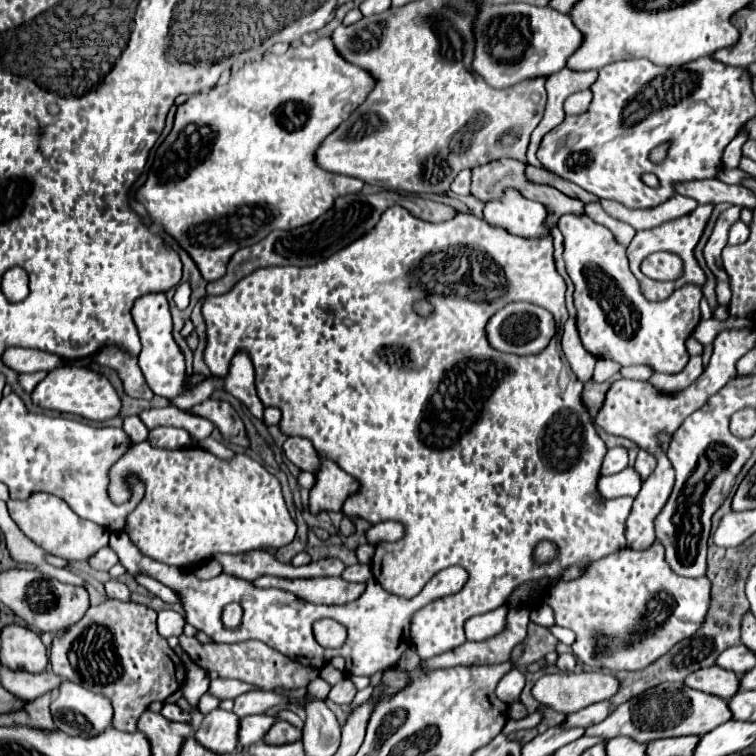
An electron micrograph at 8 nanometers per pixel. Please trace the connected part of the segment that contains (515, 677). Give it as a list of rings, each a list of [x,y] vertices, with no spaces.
[[[512,667],[508,674],[504,675],[497,684],[495,694],[508,705],[514,704],[524,688],[524,674],[516,667]]]

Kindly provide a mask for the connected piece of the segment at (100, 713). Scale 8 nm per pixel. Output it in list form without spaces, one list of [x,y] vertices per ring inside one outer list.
[[[64,680],[58,698],[50,704],[58,730],[70,736],[92,738],[112,726],[114,710],[108,698]]]

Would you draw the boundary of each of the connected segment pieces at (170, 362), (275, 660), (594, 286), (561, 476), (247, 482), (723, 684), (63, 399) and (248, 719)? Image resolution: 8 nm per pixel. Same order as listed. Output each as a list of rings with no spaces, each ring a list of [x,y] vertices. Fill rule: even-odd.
[[[166,294],[142,296],[132,308],[132,316],[134,316],[134,324],[138,328],[140,342],[142,342],[142,352],[138,356],[138,364],[142,368],[148,388],[154,394],[172,400],[172,404],[178,406],[180,410],[190,410],[194,404],[200,404],[206,398],[210,398],[214,390],[224,390],[224,380],[220,380],[220,378],[206,378],[196,388],[192,388],[188,392],[184,390],[184,378],[186,378],[184,376],[184,356],[172,338],[172,318],[170,318]]]
[[[186,634],[180,636],[180,646],[186,650],[186,654],[198,664],[202,670],[214,670],[220,678],[234,678],[246,684],[252,684],[260,690],[296,690],[306,688],[314,678],[318,678],[316,668],[308,668],[300,664],[298,660],[292,660],[278,650],[270,648],[268,644],[260,640],[246,640],[236,644],[200,644],[196,638],[188,638]]]
[[[566,214],[560,218],[560,232],[564,236],[566,272],[574,282],[574,306],[578,310],[576,325],[584,348],[596,358],[610,358],[620,366],[644,364],[650,366],[654,372],[664,374],[680,372],[690,360],[684,342],[700,322],[700,298],[702,298],[700,286],[684,284],[682,288],[672,292],[672,302],[648,302],[640,294],[638,280],[628,268],[626,248],[614,240],[614,236],[610,234],[610,230],[606,230],[606,226],[598,226],[587,215]]]
[[[396,204],[382,214],[380,222],[370,232],[366,232],[364,236],[360,236],[358,240],[348,244],[346,248],[338,250],[330,258],[318,262],[316,266],[258,268],[252,274],[238,280],[230,292],[226,292],[222,296],[206,296],[206,300],[202,304],[202,316],[206,322],[204,362],[210,368],[210,372],[212,374],[228,374],[232,358],[240,350],[246,352],[250,356],[252,364],[256,364],[254,370],[256,370],[258,398],[262,400],[264,406],[276,406],[282,412],[282,420],[280,420],[282,432],[290,434],[290,436],[308,438],[320,456],[330,458],[344,472],[348,472],[350,476],[354,476],[360,482],[362,492],[358,492],[356,496],[350,496],[350,500],[346,500],[346,508],[344,508],[346,514],[350,518],[352,516],[366,518],[368,522],[396,520],[396,522],[404,524],[404,538],[400,538],[398,542],[392,542],[392,544],[380,542],[376,546],[370,568],[372,576],[382,584],[382,588],[390,594],[400,596],[400,598],[412,598],[424,588],[424,584],[434,574],[438,574],[440,570],[444,570],[448,566],[458,564],[468,572],[468,582],[464,584],[464,588],[460,592],[438,598],[438,600],[430,602],[430,606],[424,606],[422,614],[412,616],[410,636],[412,636],[416,652],[424,660],[462,646],[466,640],[464,638],[464,622],[476,614],[484,614],[484,612],[490,612],[490,610],[504,606],[518,586],[522,586],[526,582],[536,584],[544,578],[548,578],[550,582],[556,582],[558,578],[562,578],[562,574],[570,566],[584,568],[584,566],[604,558],[606,554],[614,554],[616,550],[626,546],[624,522],[630,514],[634,498],[624,496],[624,498],[604,500],[598,492],[598,478],[600,478],[602,460],[606,456],[606,444],[598,436],[594,422],[590,418],[588,406],[582,400],[584,384],[576,378],[576,374],[570,370],[570,366],[564,358],[564,352],[560,346],[562,336],[558,334],[556,340],[552,340],[550,346],[544,348],[540,354],[514,356],[514,354],[496,352],[488,344],[486,332],[484,332],[488,318],[492,318],[494,312],[498,312],[500,308],[504,308],[510,302],[526,300],[530,304],[538,304],[538,306],[550,310],[552,314],[558,314],[558,318],[568,318],[564,292],[566,292],[566,282],[556,270],[552,236],[522,238],[522,236],[510,234],[508,230],[502,230],[500,226],[490,226],[486,220],[482,220],[474,214],[468,214],[468,212],[458,212],[454,218],[434,224],[434,222],[426,222],[426,220],[412,216],[406,208]],[[470,268],[480,268],[482,282],[478,282],[478,300],[470,300],[468,286],[460,286],[464,282],[468,284],[466,278],[470,278],[468,276],[472,272]],[[426,296],[434,304],[434,314],[430,318],[420,318],[412,310],[412,304],[414,304],[414,300],[426,298]],[[280,382],[290,382],[290,390],[280,390]],[[540,540],[552,540],[560,546],[558,560],[554,560],[552,564],[542,564],[542,566],[534,564],[532,552]]]
[[[140,442],[140,444],[134,444],[132,450],[128,450],[110,470],[110,498],[114,498],[114,502],[120,502],[120,494],[130,494],[128,490],[128,476],[136,476],[138,480],[144,482],[146,486],[146,494],[144,494],[144,500],[142,504],[136,506],[136,510],[130,514],[130,518],[126,520],[126,534],[130,536],[130,540],[138,546],[138,550],[156,560],[156,562],[162,562],[162,564],[170,564],[170,566],[178,566],[178,568],[192,568],[208,558],[212,558],[216,552],[230,552],[230,554],[236,554],[236,552],[246,552],[246,550],[254,550],[254,548],[280,548],[288,542],[292,542],[294,538],[294,520],[290,518],[288,514],[288,508],[284,504],[284,498],[282,498],[282,490],[280,490],[280,484],[278,480],[269,473],[263,465],[256,462],[245,454],[236,454],[230,462],[228,460],[220,460],[216,458],[214,454],[202,450],[202,448],[182,448],[182,450],[158,450],[158,448],[152,448],[150,442]]]
[[[710,666],[710,668],[700,668],[692,672],[684,684],[688,688],[730,700],[738,692],[738,676],[732,674],[730,670],[724,670],[720,666]]]
[[[60,366],[48,372],[48,376],[34,388],[32,392],[32,402],[40,408],[46,410],[56,410],[64,414],[76,414],[88,420],[110,420],[120,416],[122,402],[120,396],[116,394],[114,386],[104,378],[102,374],[90,370],[90,368],[80,368],[80,366]]]
[[[260,714],[260,716],[244,716],[240,718],[240,730],[238,730],[238,742],[242,746],[250,746],[254,742],[260,742],[266,734],[266,730],[276,722],[276,718]]]

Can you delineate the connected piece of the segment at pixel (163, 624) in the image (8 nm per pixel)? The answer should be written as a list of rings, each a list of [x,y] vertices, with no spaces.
[[[161,610],[157,616],[157,630],[160,636],[180,636],[184,632],[184,616],[173,610]]]

